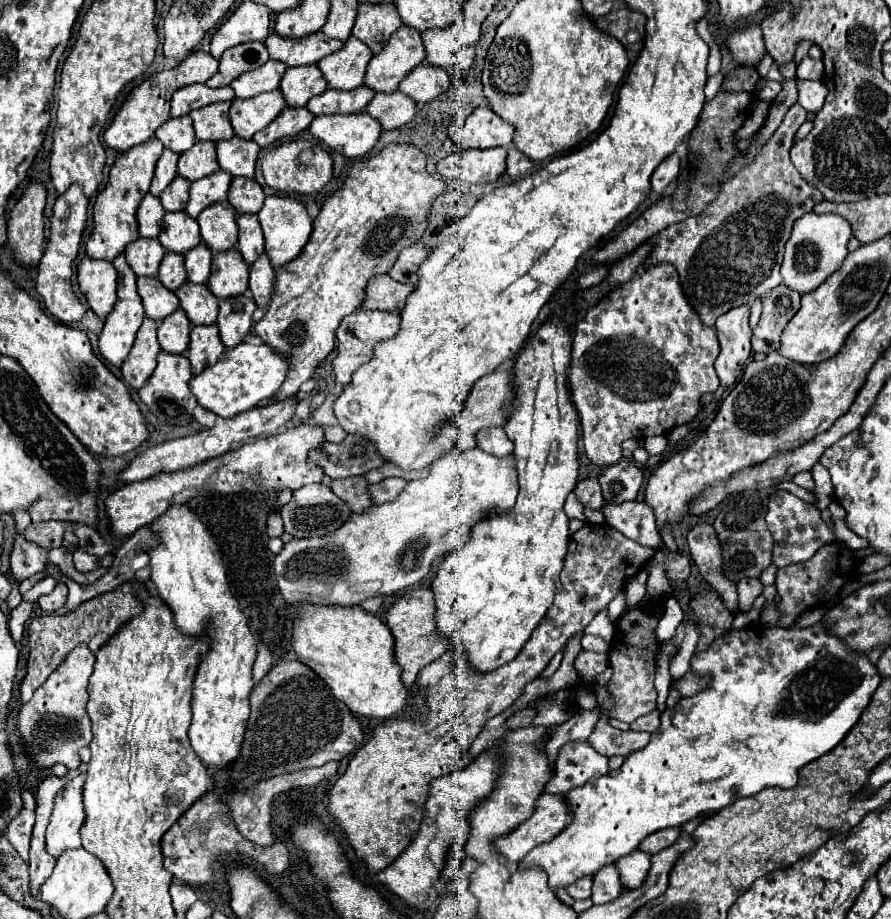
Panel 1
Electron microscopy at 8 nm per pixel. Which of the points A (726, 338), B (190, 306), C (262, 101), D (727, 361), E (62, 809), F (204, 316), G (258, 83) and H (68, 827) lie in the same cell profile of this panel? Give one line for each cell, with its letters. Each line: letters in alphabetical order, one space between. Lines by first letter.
A D
B F
C
E H
G

